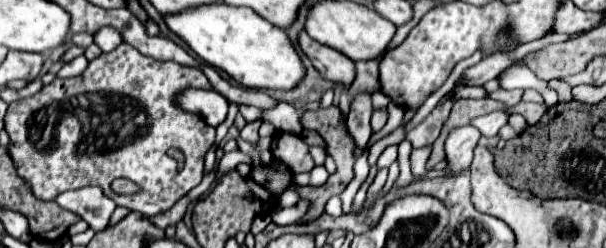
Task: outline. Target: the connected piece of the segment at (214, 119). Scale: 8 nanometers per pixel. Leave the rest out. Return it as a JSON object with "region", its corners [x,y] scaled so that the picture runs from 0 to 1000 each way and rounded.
{"region":[[[328,359],[302,367],[295,383],[292,415],[305,448],[318,448],[318,456],[332,464],[351,512],[358,512],[371,488],[375,440],[378,440],[378,407],[368,383],[361,383],[358,367],[328,367]]]}

